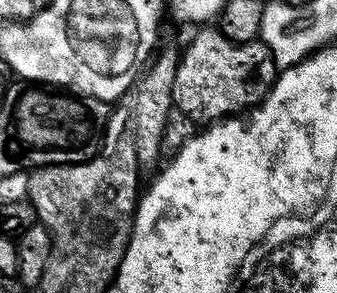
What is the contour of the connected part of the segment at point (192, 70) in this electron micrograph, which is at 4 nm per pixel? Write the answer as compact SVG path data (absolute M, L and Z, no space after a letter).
M200 27L179 58L174 75L175 112L200 123L215 123L243 114L263 102L278 76L271 51L261 41L227 41L216 27Z

